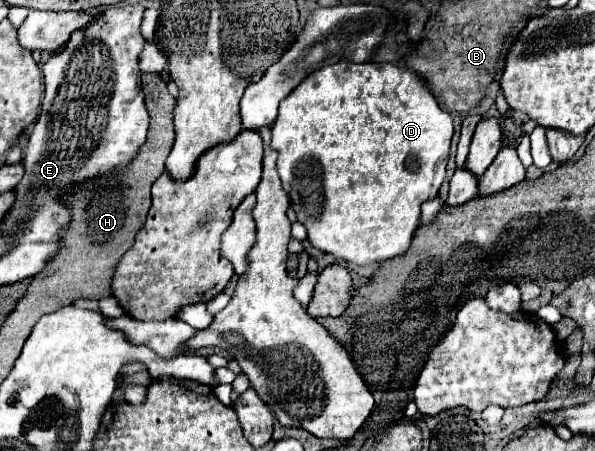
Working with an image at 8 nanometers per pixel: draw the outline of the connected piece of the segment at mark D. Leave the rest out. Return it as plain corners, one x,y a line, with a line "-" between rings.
338,61
334,65
326,65
314,73
310,73
286,99
282,99
278,121
272,125
272,149
278,151
278,175
282,181
284,191
290,197
292,209
296,211
298,221
308,229
310,243
330,253
346,263
354,265
372,265
402,255
412,241
412,235
420,221
420,205
426,199
438,195
438,189
446,177
446,165
450,155
450,141
454,135
454,123
450,113
442,111
434,95
422,85
422,79
408,69
400,69
392,63
352,63
352,61

